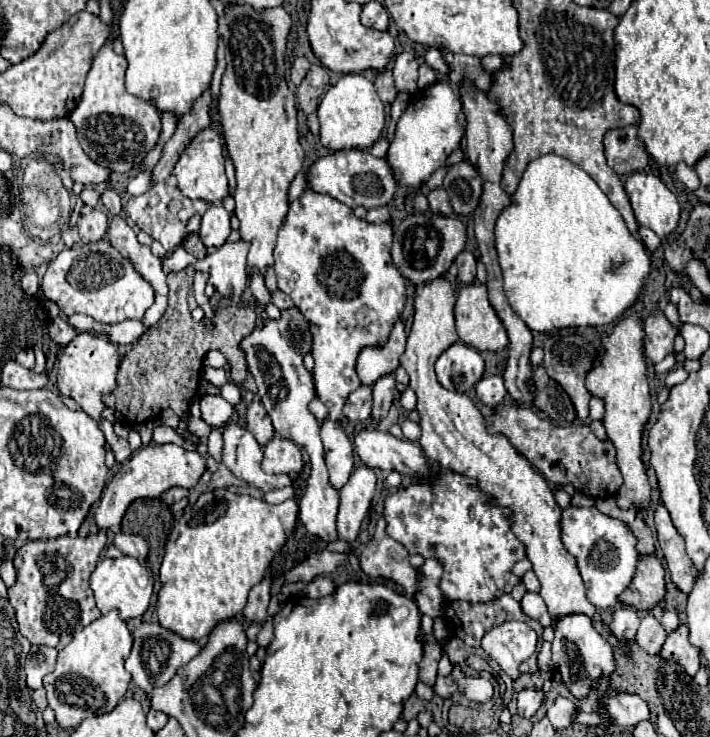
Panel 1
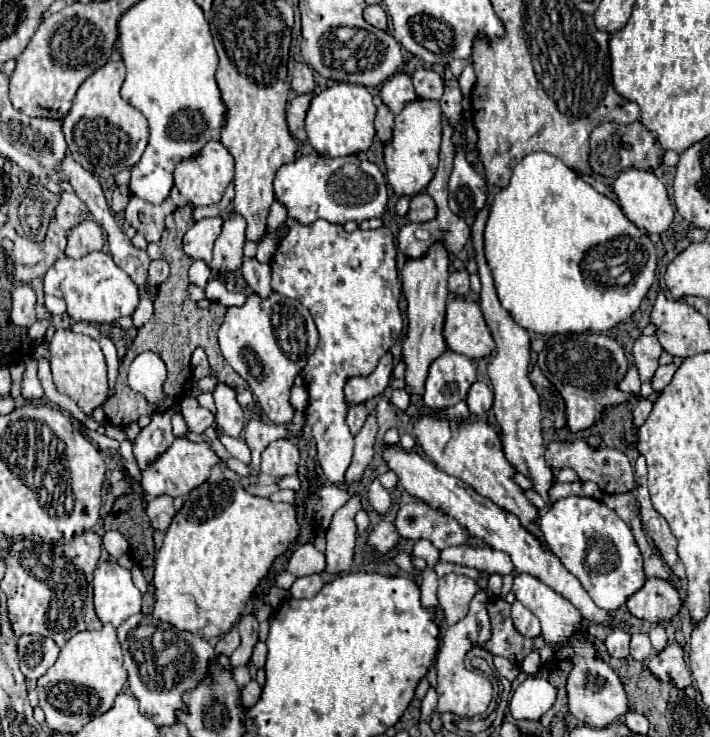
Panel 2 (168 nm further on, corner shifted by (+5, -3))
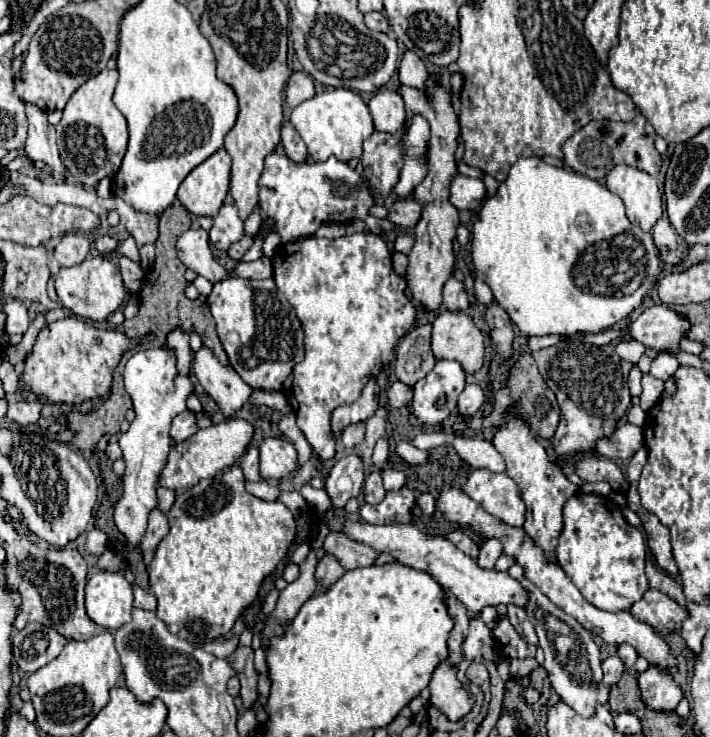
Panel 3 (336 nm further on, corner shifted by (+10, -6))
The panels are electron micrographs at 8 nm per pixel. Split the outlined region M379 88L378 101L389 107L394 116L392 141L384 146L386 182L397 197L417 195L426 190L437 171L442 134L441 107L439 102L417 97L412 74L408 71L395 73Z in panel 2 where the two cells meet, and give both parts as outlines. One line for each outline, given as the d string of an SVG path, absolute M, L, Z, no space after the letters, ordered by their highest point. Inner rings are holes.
M408 71L395 73L393 77L386 79L379 88L377 99L389 107L393 116L399 115L405 105L418 99L412 83L412 74Z
M419 98L405 105L401 113L394 116L392 141L384 146L384 164L387 167L386 182L397 197L425 191L435 176L439 163L442 117L439 102Z

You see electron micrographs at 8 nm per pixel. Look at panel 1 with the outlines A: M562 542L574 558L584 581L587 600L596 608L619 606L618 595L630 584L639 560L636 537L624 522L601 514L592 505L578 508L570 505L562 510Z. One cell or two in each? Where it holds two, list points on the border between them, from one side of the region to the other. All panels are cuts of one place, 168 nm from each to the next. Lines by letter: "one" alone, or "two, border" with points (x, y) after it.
A: one

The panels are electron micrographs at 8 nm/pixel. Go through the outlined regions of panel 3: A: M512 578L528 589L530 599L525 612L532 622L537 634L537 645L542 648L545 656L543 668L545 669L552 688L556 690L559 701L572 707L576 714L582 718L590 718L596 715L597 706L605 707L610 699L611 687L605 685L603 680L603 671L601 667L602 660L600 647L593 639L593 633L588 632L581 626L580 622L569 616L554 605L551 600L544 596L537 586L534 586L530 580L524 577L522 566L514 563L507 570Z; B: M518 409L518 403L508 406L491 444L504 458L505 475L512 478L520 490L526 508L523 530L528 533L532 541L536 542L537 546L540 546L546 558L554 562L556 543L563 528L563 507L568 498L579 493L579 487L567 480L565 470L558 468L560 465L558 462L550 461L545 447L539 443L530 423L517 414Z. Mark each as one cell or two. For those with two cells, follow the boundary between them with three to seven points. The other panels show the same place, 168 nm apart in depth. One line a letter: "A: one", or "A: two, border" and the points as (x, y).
A: one
B: one

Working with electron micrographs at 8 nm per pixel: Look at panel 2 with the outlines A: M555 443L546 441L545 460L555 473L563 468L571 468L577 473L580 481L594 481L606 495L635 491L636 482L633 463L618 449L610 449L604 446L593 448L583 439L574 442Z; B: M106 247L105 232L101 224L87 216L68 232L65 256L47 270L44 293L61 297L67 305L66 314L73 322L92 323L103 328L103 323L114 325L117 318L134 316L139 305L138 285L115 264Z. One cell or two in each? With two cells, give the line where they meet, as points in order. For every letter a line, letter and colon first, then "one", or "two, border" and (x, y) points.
A: one
B: two, border (105, 249), (93, 250), (79, 258), (65, 256)

